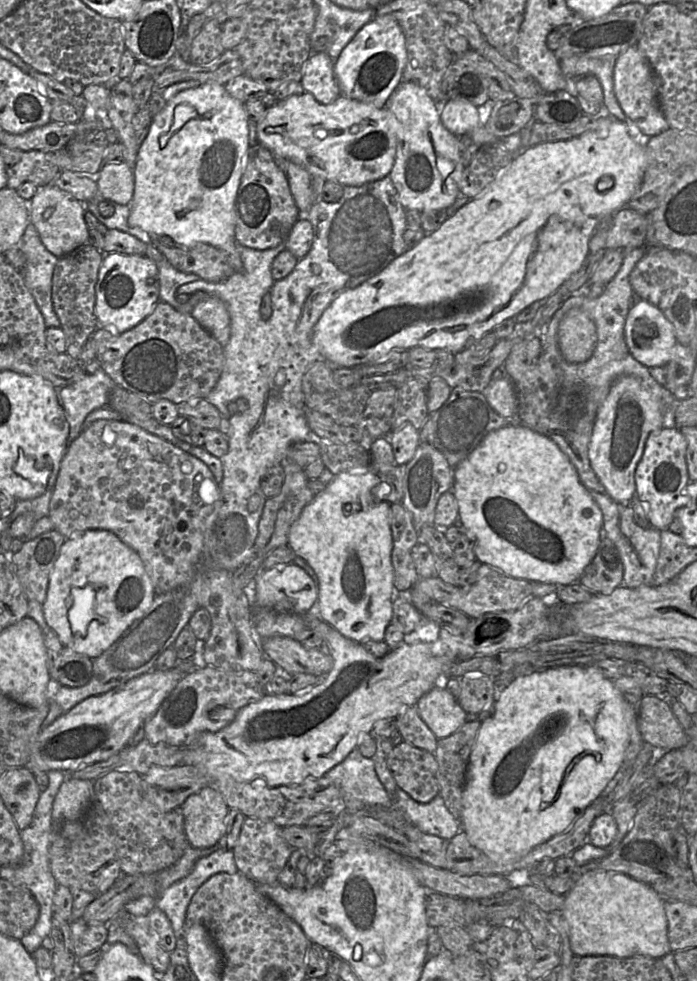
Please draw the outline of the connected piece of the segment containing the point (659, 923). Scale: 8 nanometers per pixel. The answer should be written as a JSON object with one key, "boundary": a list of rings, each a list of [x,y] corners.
{"boundary":[[[594,869],[583,874],[565,894],[560,912],[568,923],[575,956],[642,955],[661,959],[671,951],[664,903],[649,884],[620,872]]]}

